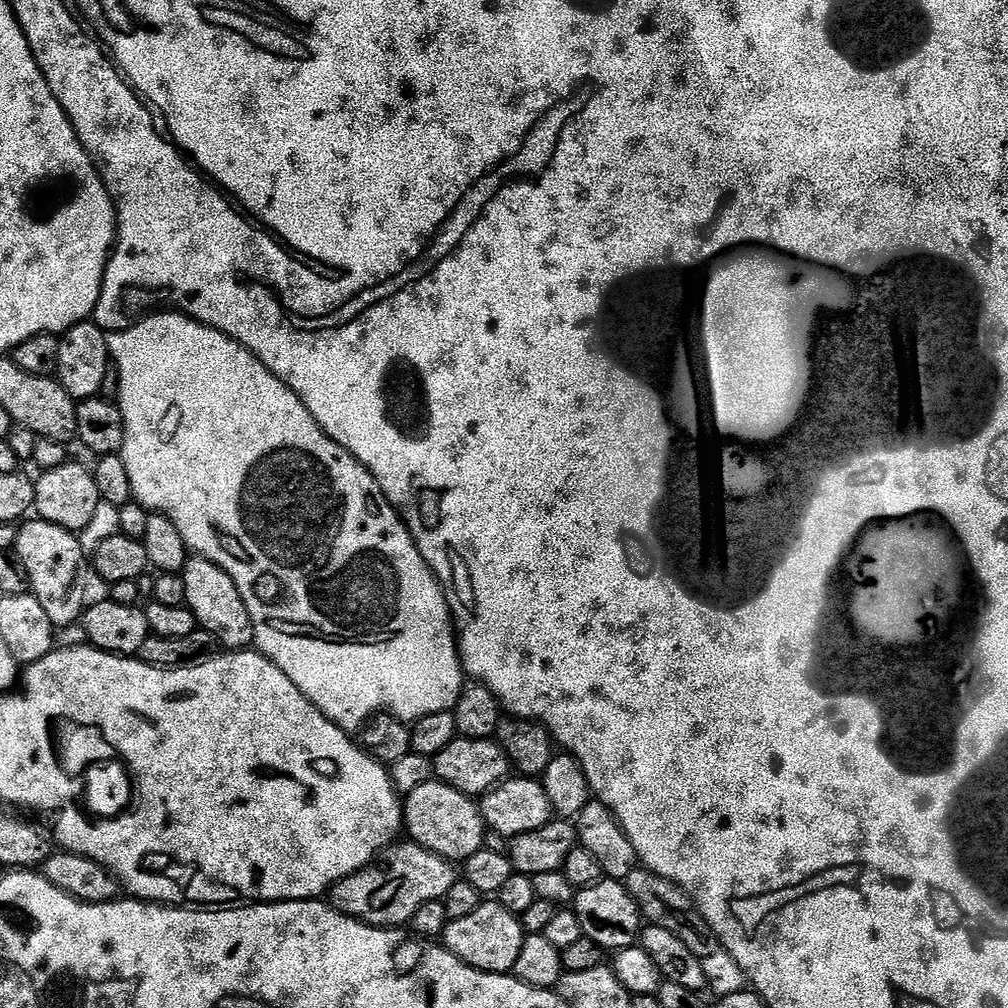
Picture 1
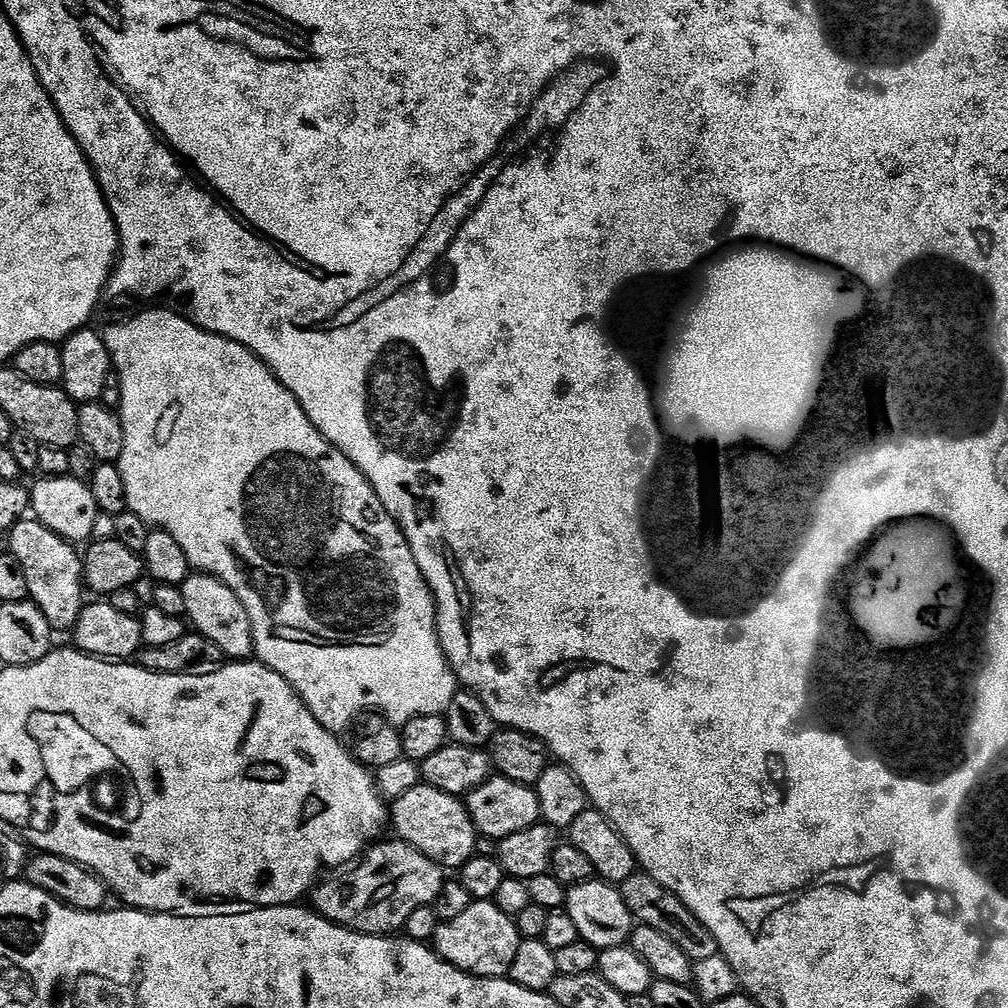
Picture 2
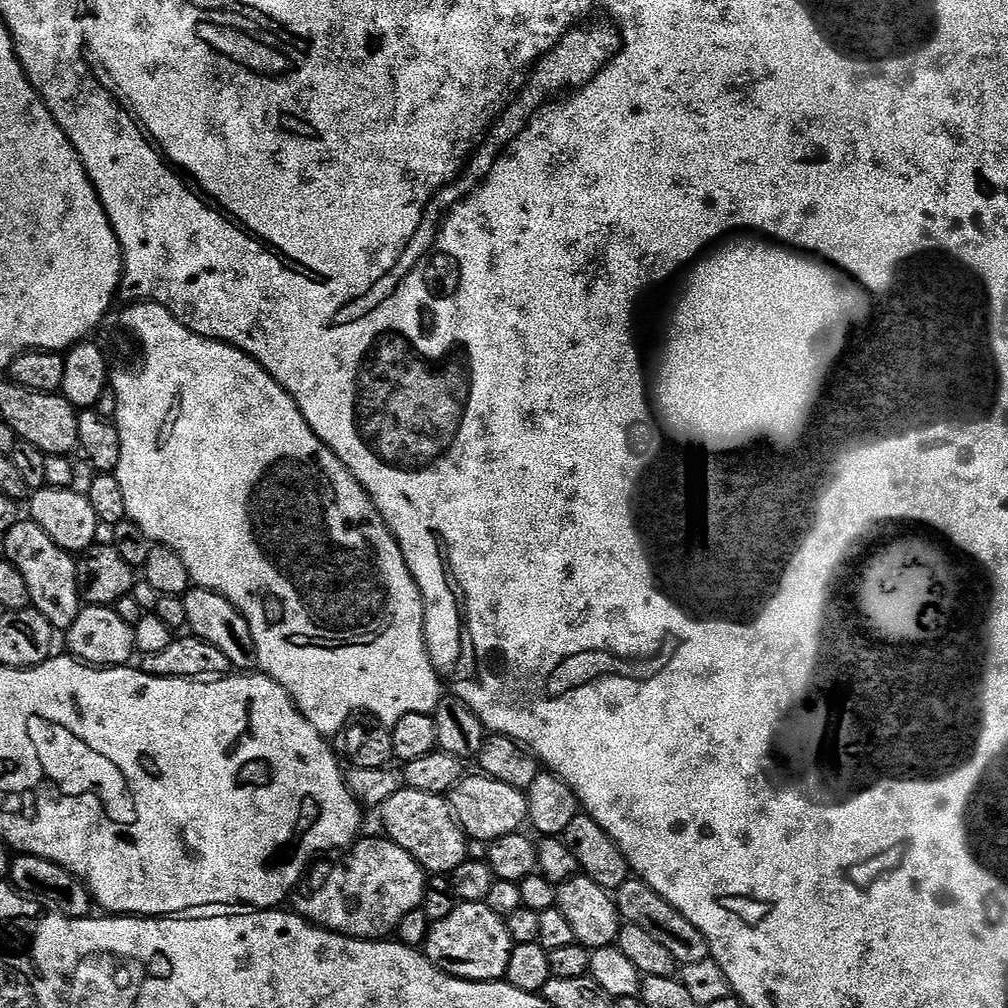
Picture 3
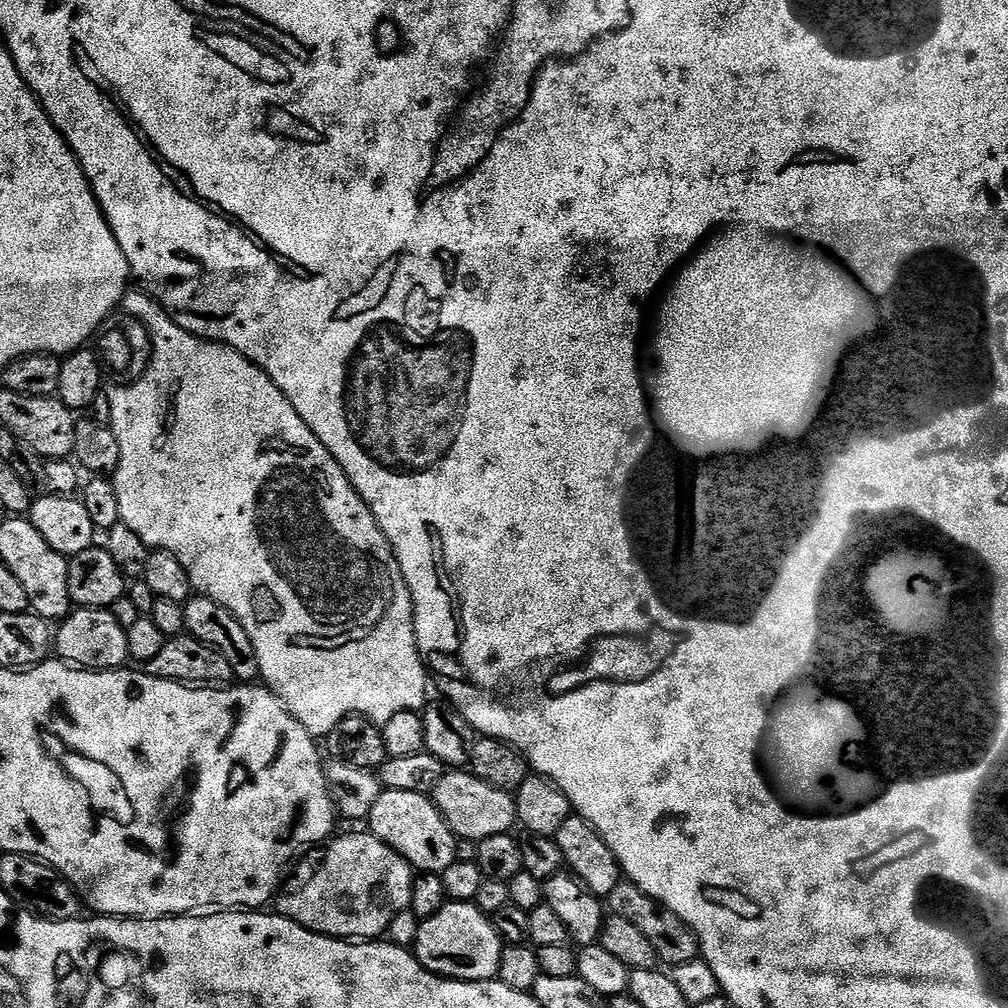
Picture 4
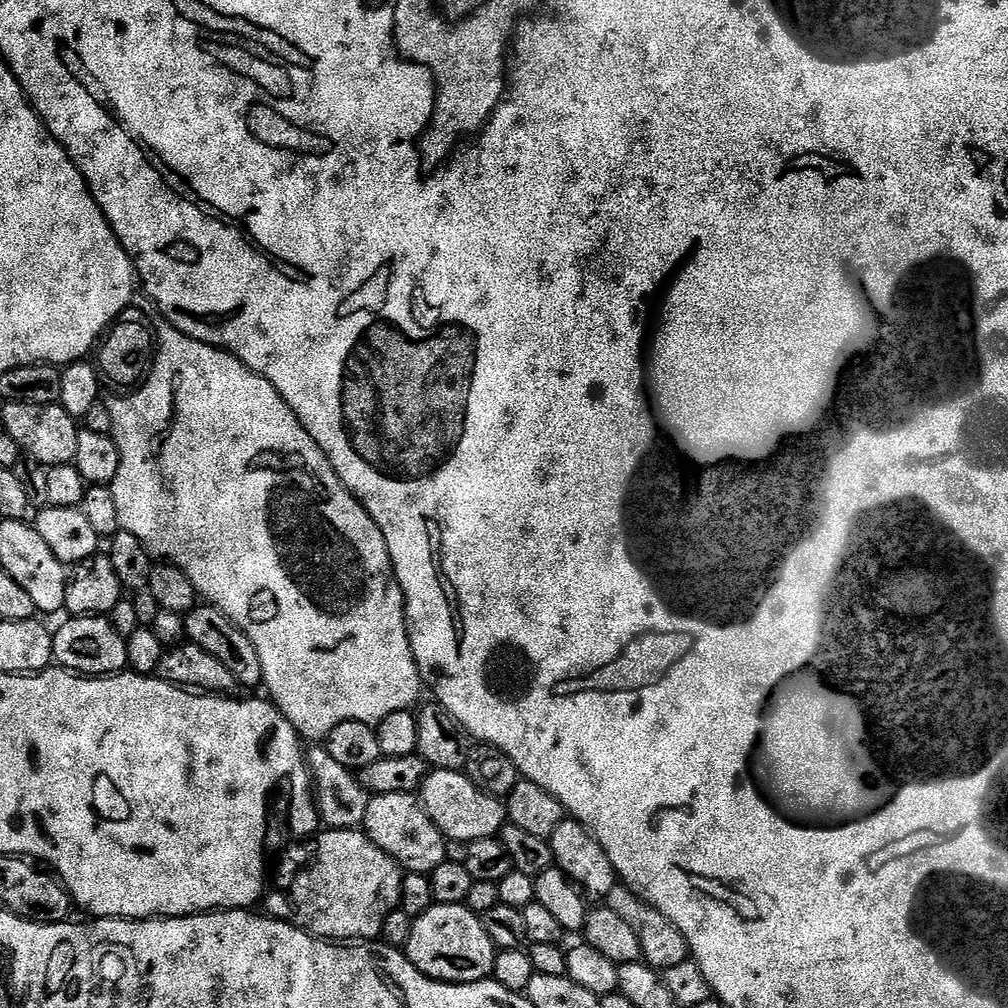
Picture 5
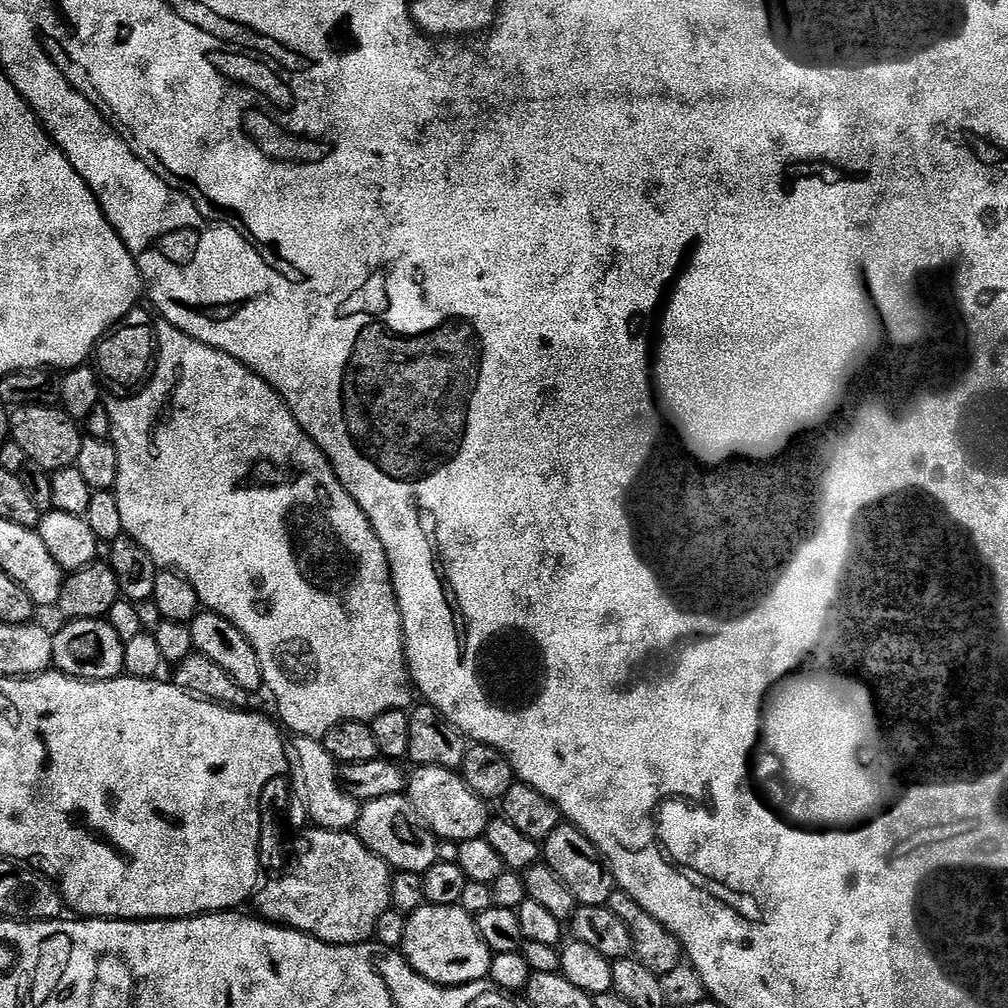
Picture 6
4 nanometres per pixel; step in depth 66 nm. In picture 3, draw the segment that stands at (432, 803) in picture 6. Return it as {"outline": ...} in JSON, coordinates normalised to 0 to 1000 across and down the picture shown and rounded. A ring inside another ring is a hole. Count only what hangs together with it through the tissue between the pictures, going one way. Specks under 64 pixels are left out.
{"outline":[[[479,768],[471,769],[461,769],[442,790],[460,828],[469,833],[487,835],[507,825],[517,824],[524,817],[523,789],[515,782],[502,780],[502,776],[494,776]]]}

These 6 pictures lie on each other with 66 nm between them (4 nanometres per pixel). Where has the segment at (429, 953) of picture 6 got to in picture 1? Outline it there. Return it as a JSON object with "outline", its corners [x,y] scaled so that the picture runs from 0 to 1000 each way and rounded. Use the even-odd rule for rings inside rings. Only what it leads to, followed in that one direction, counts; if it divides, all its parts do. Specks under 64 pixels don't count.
{"outline":[[[478,895],[474,903],[470,903],[470,907],[445,913],[438,937],[446,946],[450,946],[468,960],[479,964],[504,966],[507,965],[510,954],[514,954],[521,928],[517,910],[506,907],[506,903],[502,903],[494,895]]]}

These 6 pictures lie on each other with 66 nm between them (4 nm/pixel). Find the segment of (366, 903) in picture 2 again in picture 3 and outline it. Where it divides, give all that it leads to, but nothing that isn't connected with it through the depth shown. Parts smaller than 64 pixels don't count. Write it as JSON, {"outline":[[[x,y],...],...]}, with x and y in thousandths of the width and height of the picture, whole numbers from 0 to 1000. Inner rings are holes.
{"outline":[[[369,829],[366,833],[354,832],[344,842],[342,849],[345,850],[303,893],[292,898],[293,904],[313,920],[322,921],[324,925],[334,925],[337,929],[350,929],[352,933],[380,933],[388,930],[395,915],[399,915],[399,911],[403,911],[407,903],[417,900],[421,881],[425,878],[425,869],[421,860],[407,851],[407,847],[399,843],[399,839],[395,839],[390,833],[374,829]]]}

